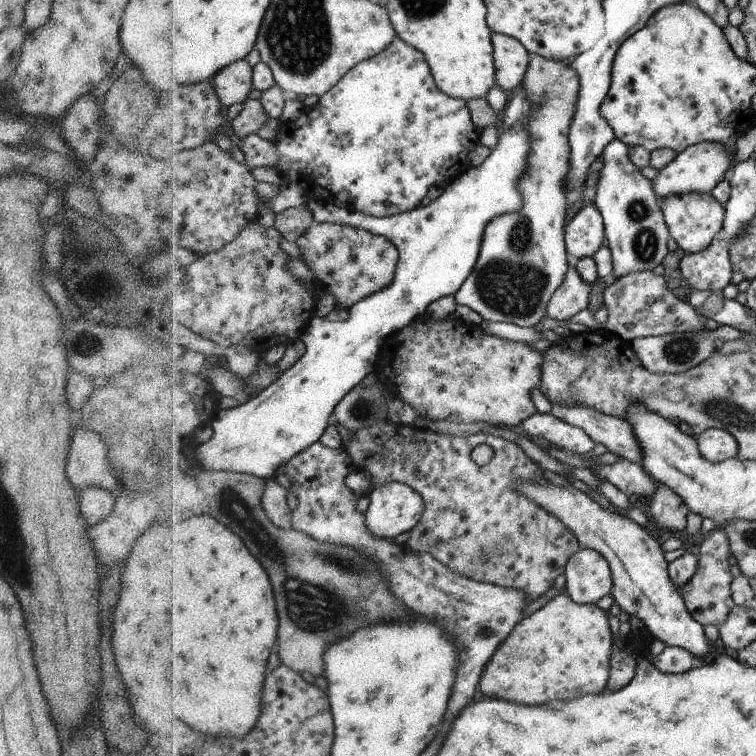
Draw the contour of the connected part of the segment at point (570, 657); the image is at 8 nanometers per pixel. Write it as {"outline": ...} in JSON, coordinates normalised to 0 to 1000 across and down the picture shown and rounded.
{"outline":[[[747,783],[729,786],[716,799],[717,804],[713,799],[701,817],[683,825],[643,878],[643,894],[638,889],[635,897],[635,913],[643,921],[667,921],[688,931],[720,931],[733,923],[759,926],[759,915],[772,921],[799,913],[810,862],[802,810],[788,798],[763,798]]]}

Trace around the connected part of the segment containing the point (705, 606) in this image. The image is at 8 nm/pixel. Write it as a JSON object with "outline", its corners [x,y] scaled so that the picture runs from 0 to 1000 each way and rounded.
{"outline":[[[947,698],[942,702],[933,716],[926,721],[926,734],[921,759],[915,767],[902,772],[898,778],[899,786],[907,796],[910,810],[925,821],[927,827],[939,828],[939,825],[958,824],[971,804],[971,796],[966,791],[966,743],[963,743],[963,706],[955,698]]]}

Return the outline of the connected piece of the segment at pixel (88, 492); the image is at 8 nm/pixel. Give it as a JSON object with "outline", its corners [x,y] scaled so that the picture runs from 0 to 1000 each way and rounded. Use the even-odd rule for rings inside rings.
{"outline":[[[114,646],[103,652],[106,683],[118,696],[138,690],[148,680],[155,664],[153,653],[135,646]]]}

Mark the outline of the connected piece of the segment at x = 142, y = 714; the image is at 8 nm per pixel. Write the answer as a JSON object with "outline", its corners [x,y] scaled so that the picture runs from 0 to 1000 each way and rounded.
{"outline":[[[270,680],[254,684],[241,690],[205,690],[193,700],[193,704],[183,712],[177,725],[172,729],[172,735],[167,741],[167,751],[164,759],[159,765],[159,857],[156,857],[156,894],[161,894],[161,889],[167,886],[169,892],[177,889],[172,894],[175,902],[169,902],[169,894],[164,897],[167,905],[172,905],[172,913],[180,910],[193,910],[193,915],[188,918],[177,918],[172,921],[172,931],[177,942],[177,952],[183,952],[180,958],[193,963],[196,968],[209,968],[214,963],[214,955],[243,955],[249,963],[254,963],[257,968],[278,976],[315,976],[325,974],[328,968],[336,966],[344,952],[347,944],[347,923],[349,923],[349,905],[352,905],[352,889],[354,889],[354,876],[357,868],[365,857],[368,849],[368,831],[370,831],[370,815],[368,815],[368,804],[365,804],[365,791],[362,791],[362,775],[357,770],[357,762],[352,757],[352,751],[347,749],[347,743],[328,728],[328,722],[323,720],[323,708],[320,712],[312,706],[312,700],[307,694],[299,694],[280,680]]]}

